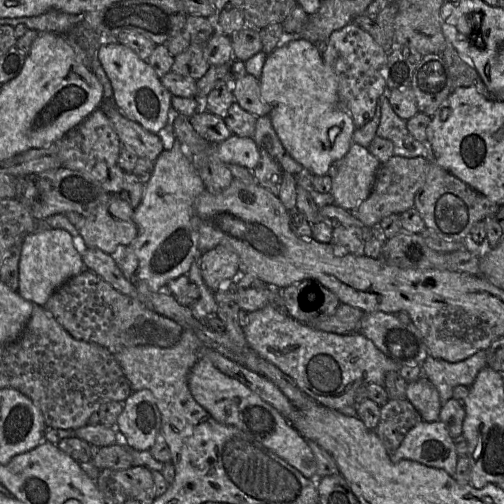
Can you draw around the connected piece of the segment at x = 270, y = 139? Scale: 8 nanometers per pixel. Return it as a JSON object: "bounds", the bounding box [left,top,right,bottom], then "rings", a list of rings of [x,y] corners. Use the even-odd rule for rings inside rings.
{"bounds":[252,116,305,175],"rings":[[[269,116],[257,117],[255,132],[252,138],[258,147],[263,147],[270,154],[284,172],[295,175],[305,169],[285,150],[272,126]]]}

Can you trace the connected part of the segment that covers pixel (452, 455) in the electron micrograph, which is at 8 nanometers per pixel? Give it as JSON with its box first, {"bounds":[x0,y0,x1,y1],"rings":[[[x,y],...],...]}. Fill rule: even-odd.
{"bounds":[390,420,458,477],"rings":[[[440,420],[419,422],[407,432],[400,446],[390,455],[394,463],[412,460],[443,469],[452,477],[458,458],[454,440],[446,425]]]}

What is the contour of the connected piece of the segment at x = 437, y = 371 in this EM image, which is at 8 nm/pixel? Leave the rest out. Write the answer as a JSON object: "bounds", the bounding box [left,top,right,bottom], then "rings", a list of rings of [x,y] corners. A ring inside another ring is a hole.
{"bounds":[421,350,488,407],"rings":[[[480,350],[459,362],[448,362],[428,356],[421,364],[421,370],[437,389],[441,407],[452,398],[453,389],[458,385],[471,386],[479,371],[488,366],[486,350]]]}

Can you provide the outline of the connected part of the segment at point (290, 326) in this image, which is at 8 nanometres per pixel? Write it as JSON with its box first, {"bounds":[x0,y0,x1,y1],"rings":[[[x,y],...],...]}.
{"bounds":[243,304,400,411],"rings":[[[269,304],[254,312],[248,312],[247,318],[248,324],[243,328],[243,332],[248,346],[290,377],[308,397],[333,410],[339,411],[346,406],[358,405],[355,404],[354,396],[360,386],[383,385],[385,375],[390,371],[398,372],[400,367],[361,333],[336,334],[318,330],[298,322]]]}

